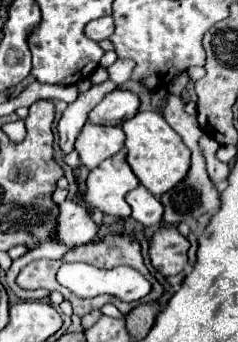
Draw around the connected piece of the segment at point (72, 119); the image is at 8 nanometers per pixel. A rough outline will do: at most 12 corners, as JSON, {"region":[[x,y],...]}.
{"region":[[106,80],[68,104],[58,122],[62,154],[74,150],[74,140],[88,112],[116,84]]}

